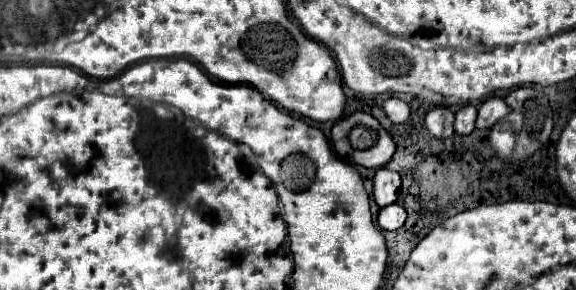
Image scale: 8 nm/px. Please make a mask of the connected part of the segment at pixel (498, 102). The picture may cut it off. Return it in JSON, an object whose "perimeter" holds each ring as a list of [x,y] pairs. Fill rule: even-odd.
{"perimeter":[[[489,97],[479,105],[479,115],[477,115],[477,129],[489,129],[493,127],[501,117],[509,113],[509,107],[501,97]]]}

